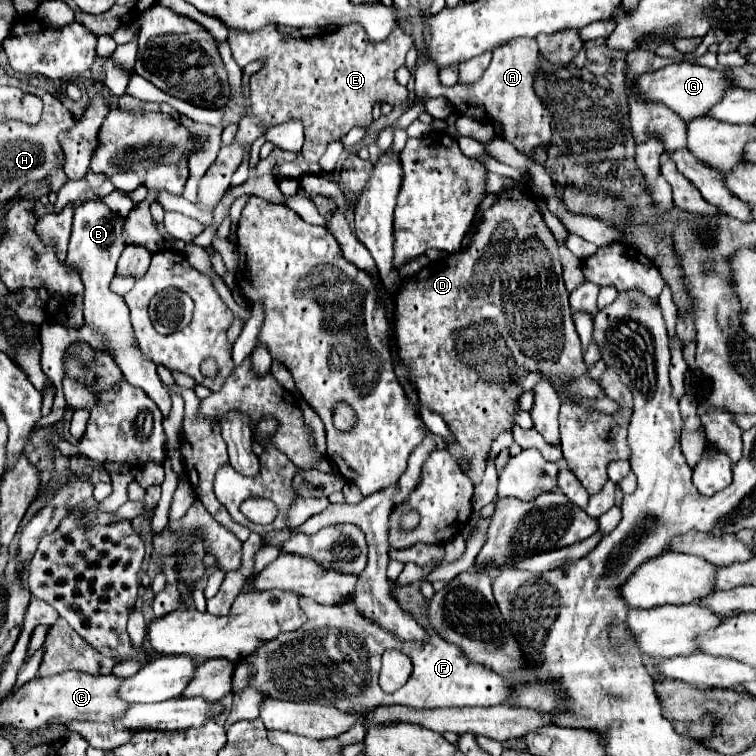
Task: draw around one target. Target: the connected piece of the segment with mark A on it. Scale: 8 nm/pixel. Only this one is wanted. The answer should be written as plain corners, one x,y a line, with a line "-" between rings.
519,38
495,48
493,60
479,82
455,84
449,88
439,82
439,68
427,56
425,48
421,48
421,54
425,56
425,60
415,70
415,92
427,92
427,96
445,96
461,116
501,122
501,138
511,142
523,154
531,154
535,146
547,144
551,140
551,112
533,88
535,72
539,72
539,52
535,40

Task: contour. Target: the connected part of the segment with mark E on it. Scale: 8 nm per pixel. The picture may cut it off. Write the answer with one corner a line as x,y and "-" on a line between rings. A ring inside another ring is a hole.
351,22
343,24
335,32
323,32
313,38
301,38
301,40
285,40
287,32
279,32
277,28
261,28
259,32
229,32
229,46
233,52
233,58
239,66
247,66
253,60
265,60
265,68
251,76
251,108
239,122
237,138
231,146
223,146
219,150
217,160
211,164
207,174
201,178
199,184
199,204
207,210
215,210
221,198
225,196
231,176
237,170
237,166
243,160
243,142
253,142
259,138
259,134
265,128
283,124
291,118
301,120
305,126
305,144
303,144
303,158
307,162
319,162
319,158
325,154
325,148
329,142
341,140
351,128
367,128
373,118
371,110
377,100
383,100
391,106
407,106
407,88
401,86
395,80
397,68
405,64
405,56
409,48
413,46
413,36
401,28
395,26
393,32
383,42
369,40
367,32
361,28
361,24

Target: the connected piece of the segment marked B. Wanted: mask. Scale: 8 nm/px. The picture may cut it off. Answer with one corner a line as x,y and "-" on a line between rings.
87,200
79,208
75,208
73,230
71,230
71,240
69,240
69,254
67,254
65,264
69,268
75,268
85,284
85,324
79,330
49,321
45,321
41,326
41,344
43,344
41,368
45,376
55,384
57,393
50,414
41,417
35,430
55,424
63,417
66,401
62,390
65,376
62,358
69,342
75,342
75,340
83,340
95,350
107,352
115,360
119,370
123,372
125,380
131,386
139,386
159,406
163,416
167,416
171,410
171,396
155,372
155,364
149,358
145,358
135,344
135,334
133,334
133,326
129,320
129,308
125,300
109,290
109,284
115,276
115,264
125,248
121,234
123,234
123,220
115,218
113,212
103,204
103,200

